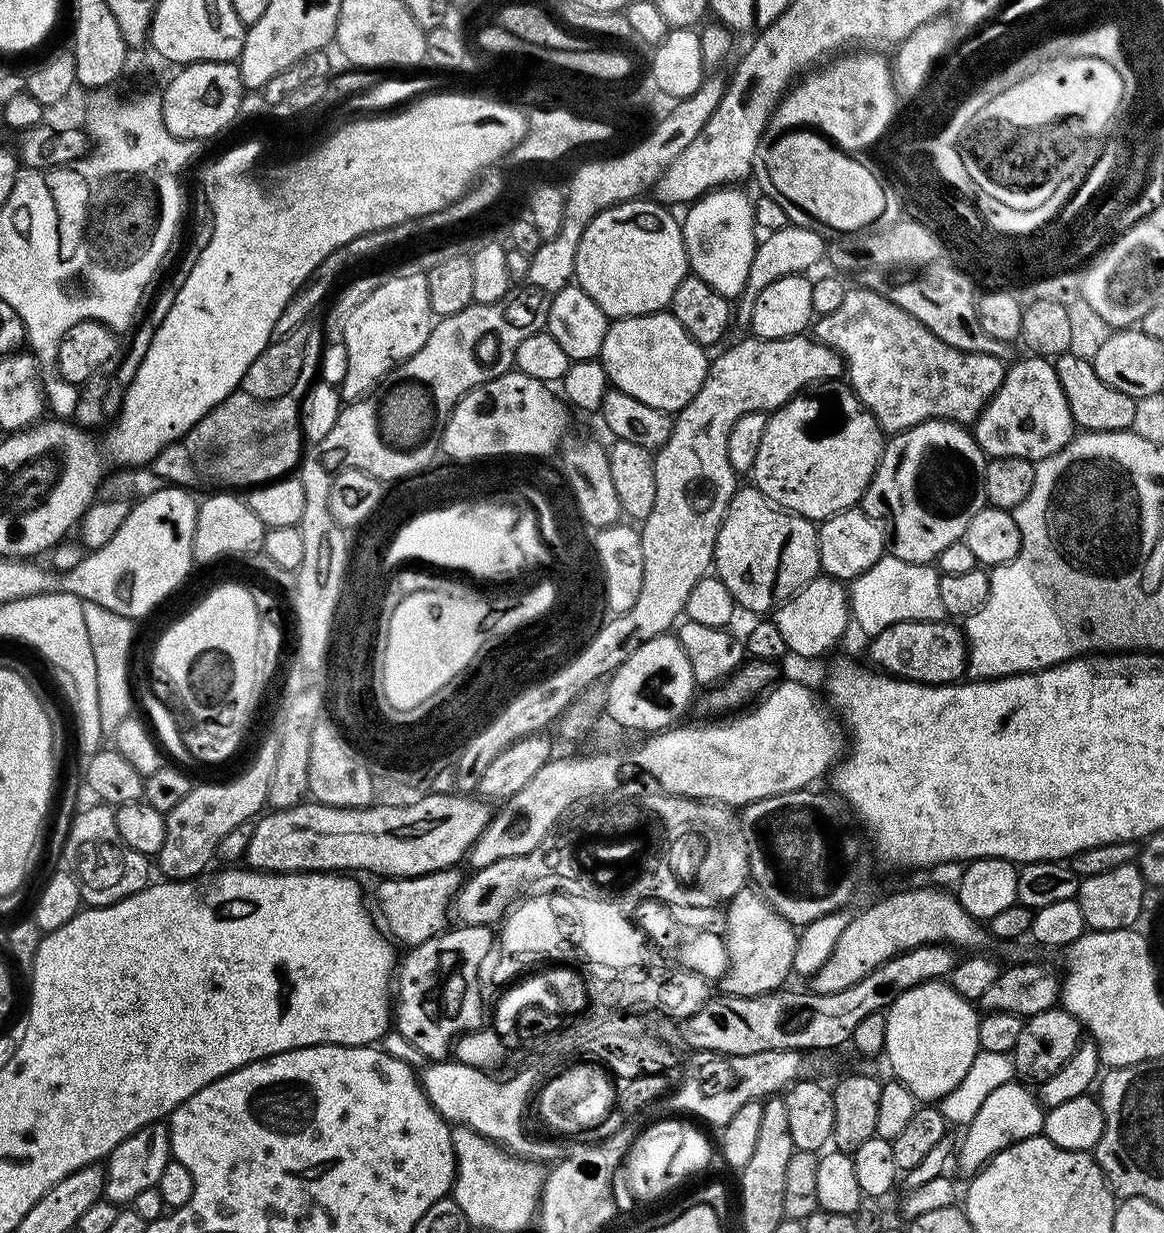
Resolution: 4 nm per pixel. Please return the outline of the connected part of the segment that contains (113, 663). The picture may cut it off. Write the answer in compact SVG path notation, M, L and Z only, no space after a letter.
M89 600L83 601L82 613L86 618L87 633L90 634L91 647L94 650L94 661L97 667L98 709L101 719L101 730L104 734L115 734L122 718L132 711L132 684L128 681L128 659L132 656L132 639L136 632L132 629L133 621L122 614L114 614L114 610L106 610L106 606L98 606Z

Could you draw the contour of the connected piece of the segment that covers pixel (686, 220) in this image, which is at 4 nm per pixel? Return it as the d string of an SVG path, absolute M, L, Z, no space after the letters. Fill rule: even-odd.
M727 186L713 189L700 197L699 200L691 203L687 207L687 214L682 218L681 228L683 230L683 245L687 250L687 262L689 271L702 278L708 286L718 291L723 297L729 300L739 299L741 293L747 291L746 281L754 273L750 270L750 265L756 253L758 234L755 210L752 196L748 196L738 186Z

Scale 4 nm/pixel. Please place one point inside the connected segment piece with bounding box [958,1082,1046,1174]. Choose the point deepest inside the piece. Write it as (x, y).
(1010, 1114)

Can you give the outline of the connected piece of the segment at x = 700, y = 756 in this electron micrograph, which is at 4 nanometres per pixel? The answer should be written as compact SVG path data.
M781 679L779 683L768 689L759 700L755 701L747 710L741 711L739 714L729 715L727 718L712 718L709 724L684 724L665 728L662 732L649 735L648 740L636 753L633 754L632 760L649 776L650 779L656 780L655 787L659 791L676 796L686 796L693 800L699 801L716 801L723 805L747 806L755 802L755 800L765 800L771 796L777 796L783 792L798 792L807 789L815 782L819 776L827 777L830 769L841 759L842 748L840 752L840 732L836 729L837 721L830 715L829 709L807 688L804 684L799 684L796 680Z

